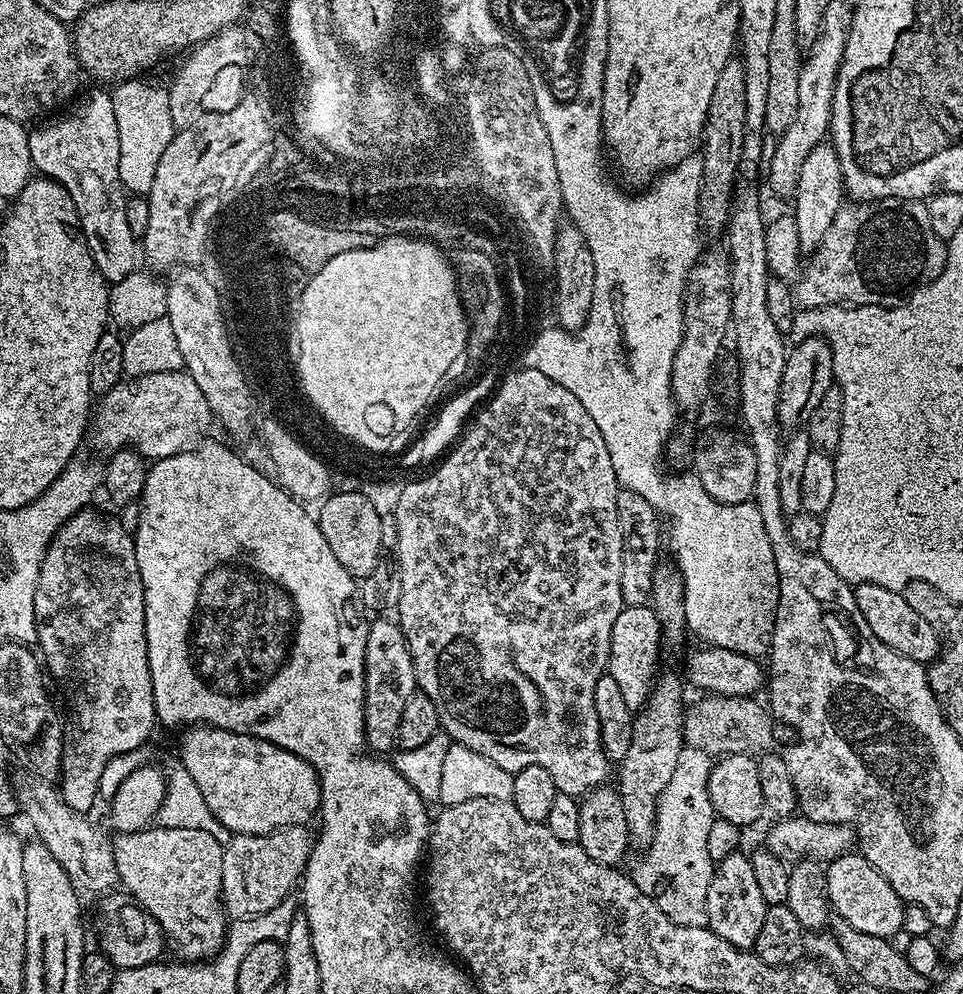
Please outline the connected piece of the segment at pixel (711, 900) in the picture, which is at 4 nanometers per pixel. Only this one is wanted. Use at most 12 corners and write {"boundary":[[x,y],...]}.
{"boundary":[[737,850],[715,865],[707,927],[751,949],[768,903]]}

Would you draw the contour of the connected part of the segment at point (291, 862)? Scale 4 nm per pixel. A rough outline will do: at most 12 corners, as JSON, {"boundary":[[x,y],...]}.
{"boundary":[[303,824],[233,835],[224,910],[258,918],[293,895],[312,853]]}

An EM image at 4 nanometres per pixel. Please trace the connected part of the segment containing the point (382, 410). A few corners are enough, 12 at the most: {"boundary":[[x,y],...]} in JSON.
{"boundary":[[428,238],[338,254],[300,308],[300,374],[380,454],[465,355]]}

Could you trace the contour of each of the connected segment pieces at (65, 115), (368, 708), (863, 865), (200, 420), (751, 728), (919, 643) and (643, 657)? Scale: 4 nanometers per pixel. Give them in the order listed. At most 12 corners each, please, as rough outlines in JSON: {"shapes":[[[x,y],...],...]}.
{"shapes":[[[111,91],[41,119],[30,158],[102,278],[138,268]],[[373,619],[364,663],[364,736],[373,753],[397,747],[417,691],[399,623]],[[870,862],[827,865],[828,902],[855,930],[889,939],[905,903]],[[188,372],[121,379],[90,420],[97,450],[155,462],[214,417]],[[701,695],[684,742],[719,758],[764,754],[773,717],[751,696]],[[857,584],[878,642],[925,666],[940,639],[903,591]],[[624,607],[610,630],[607,675],[638,710],[658,675],[651,607]]]}

